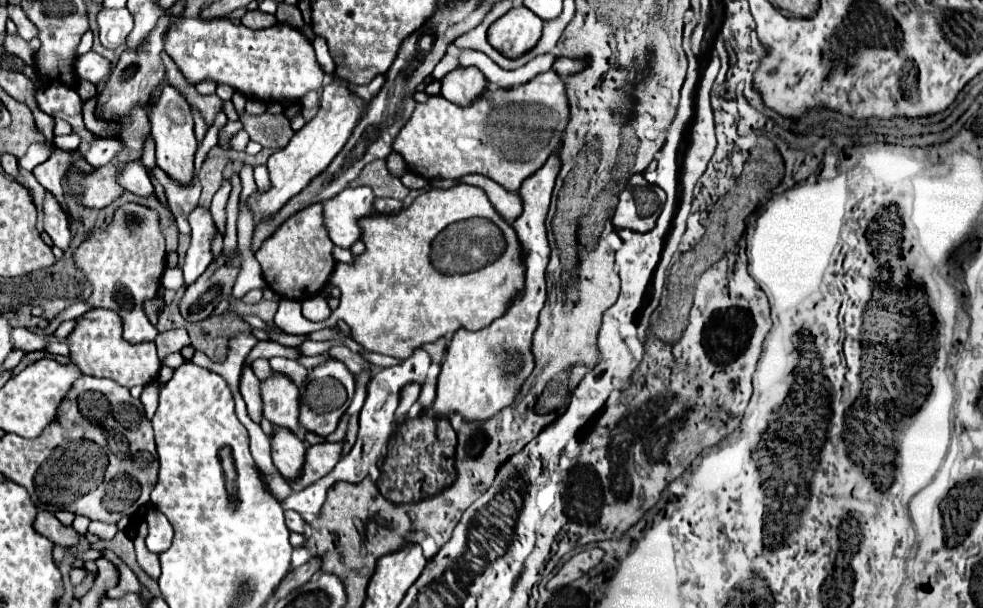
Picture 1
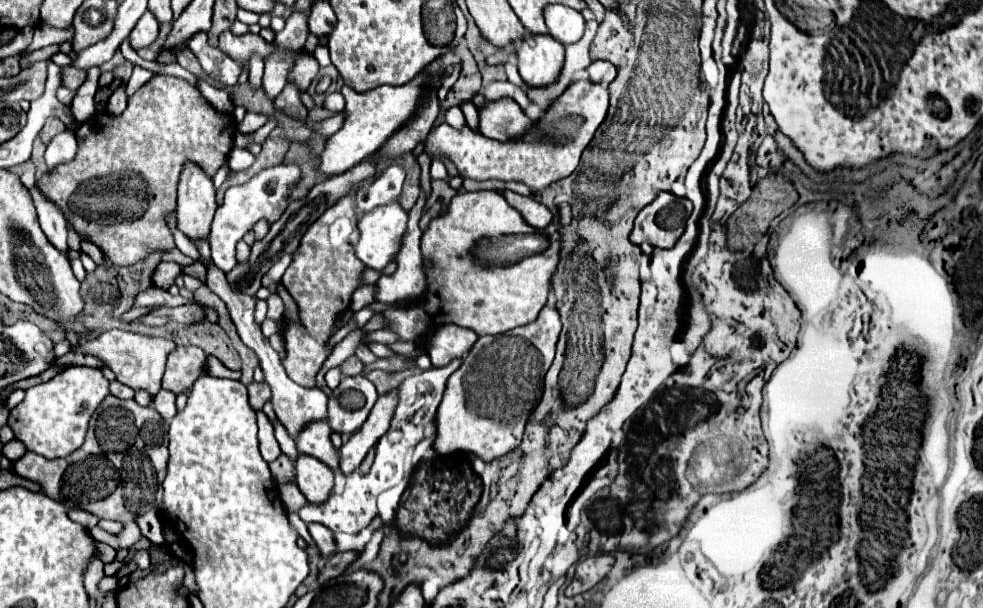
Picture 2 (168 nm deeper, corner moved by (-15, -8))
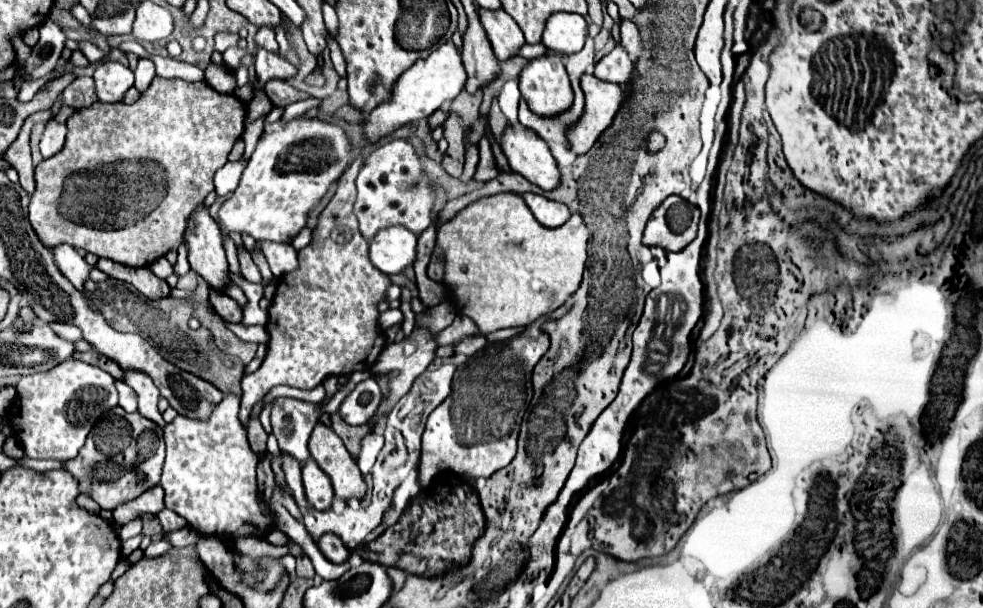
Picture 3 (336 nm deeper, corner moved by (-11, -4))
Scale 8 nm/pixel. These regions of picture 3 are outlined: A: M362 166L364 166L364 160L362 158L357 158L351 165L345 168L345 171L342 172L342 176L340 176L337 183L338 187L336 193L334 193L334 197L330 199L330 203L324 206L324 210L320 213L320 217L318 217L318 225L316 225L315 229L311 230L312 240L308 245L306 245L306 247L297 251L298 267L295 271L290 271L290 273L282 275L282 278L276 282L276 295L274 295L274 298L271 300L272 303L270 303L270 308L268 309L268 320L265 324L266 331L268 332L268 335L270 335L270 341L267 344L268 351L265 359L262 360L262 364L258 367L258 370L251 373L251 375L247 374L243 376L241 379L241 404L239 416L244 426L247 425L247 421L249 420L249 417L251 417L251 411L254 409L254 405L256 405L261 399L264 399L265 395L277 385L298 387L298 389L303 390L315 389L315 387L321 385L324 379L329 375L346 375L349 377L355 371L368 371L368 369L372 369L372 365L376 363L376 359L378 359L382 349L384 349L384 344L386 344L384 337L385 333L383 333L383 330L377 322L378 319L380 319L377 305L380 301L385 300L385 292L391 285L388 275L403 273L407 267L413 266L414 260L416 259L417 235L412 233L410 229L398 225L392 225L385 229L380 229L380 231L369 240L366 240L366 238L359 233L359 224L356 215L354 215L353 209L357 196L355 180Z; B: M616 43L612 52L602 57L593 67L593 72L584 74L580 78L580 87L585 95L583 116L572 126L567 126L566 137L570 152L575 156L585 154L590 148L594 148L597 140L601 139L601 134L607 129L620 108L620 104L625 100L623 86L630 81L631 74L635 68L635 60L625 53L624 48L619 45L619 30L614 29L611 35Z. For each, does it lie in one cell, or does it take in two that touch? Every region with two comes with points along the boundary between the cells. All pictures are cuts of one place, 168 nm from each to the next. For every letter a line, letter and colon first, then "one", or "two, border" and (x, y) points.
A: two, border (368, 240), (369, 260), (387, 275)
B: two, border (592, 73), (600, 79), (616, 82), (622, 86)

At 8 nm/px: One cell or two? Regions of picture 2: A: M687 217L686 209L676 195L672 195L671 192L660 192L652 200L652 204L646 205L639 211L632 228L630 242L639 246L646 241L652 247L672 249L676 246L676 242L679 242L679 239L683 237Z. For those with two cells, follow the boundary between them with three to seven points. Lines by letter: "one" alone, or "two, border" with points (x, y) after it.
A: one

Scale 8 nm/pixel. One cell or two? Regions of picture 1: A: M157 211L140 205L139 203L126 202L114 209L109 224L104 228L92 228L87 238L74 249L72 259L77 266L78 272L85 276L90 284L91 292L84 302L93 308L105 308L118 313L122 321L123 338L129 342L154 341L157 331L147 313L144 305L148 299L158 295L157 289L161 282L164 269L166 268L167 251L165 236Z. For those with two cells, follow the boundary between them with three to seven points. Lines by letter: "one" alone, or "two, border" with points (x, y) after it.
A: one

